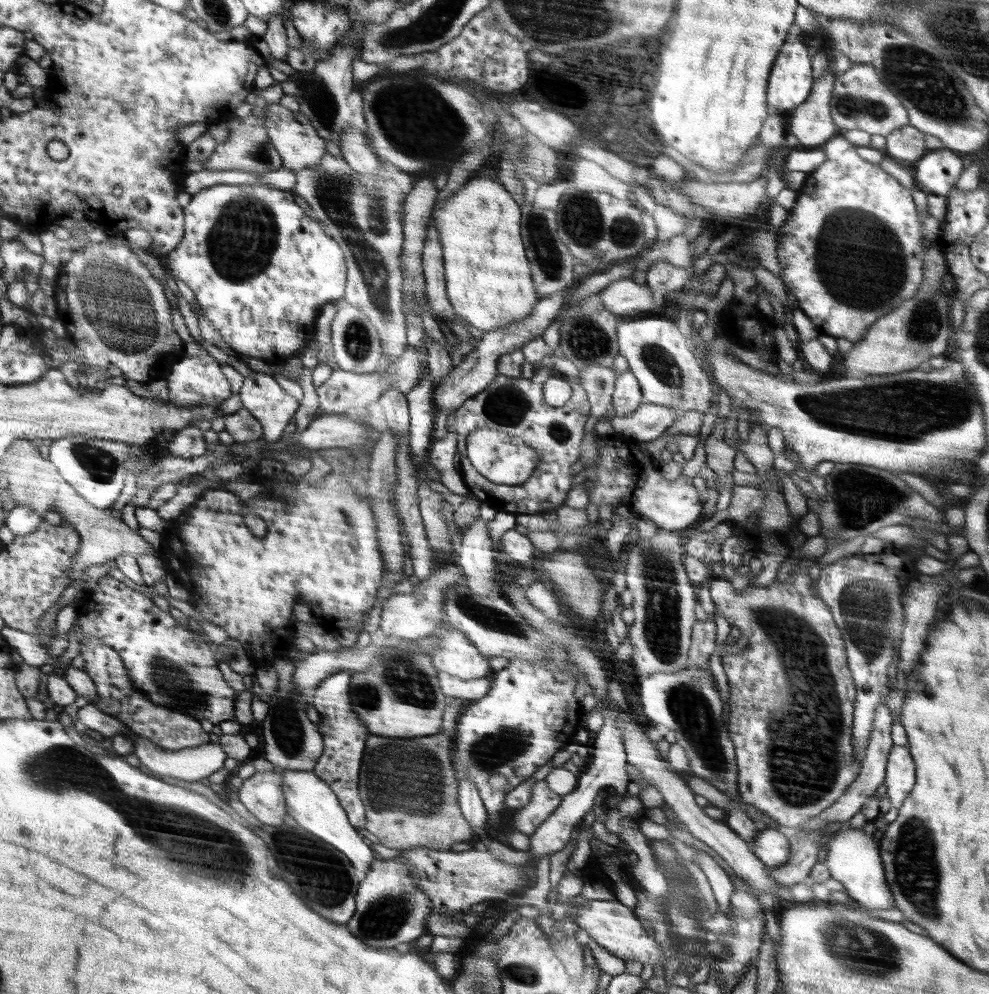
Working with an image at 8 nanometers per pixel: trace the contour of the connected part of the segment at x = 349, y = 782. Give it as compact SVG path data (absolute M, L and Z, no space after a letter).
M341 670L328 678L325 678L312 692L312 704L321 716L321 724L317 725L323 736L323 753L317 760L313 772L317 777L327 781L339 797L339 803L347 811L350 821L357 828L364 828L366 817L365 808L360 796L358 796L358 770L364 754L364 742L368 736L368 729L362 720L353 711L350 704L348 689L350 686L350 670Z

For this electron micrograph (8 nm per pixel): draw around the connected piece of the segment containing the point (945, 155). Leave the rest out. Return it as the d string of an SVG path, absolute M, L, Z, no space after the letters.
M934 150L916 166L916 180L932 194L947 196L962 173L962 160L952 150Z

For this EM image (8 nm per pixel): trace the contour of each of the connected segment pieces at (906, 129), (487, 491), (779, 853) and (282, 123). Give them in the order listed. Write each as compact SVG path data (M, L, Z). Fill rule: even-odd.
M908 124L888 133L885 137L885 148L888 156L898 158L898 160L918 160L926 154L926 145L924 145L924 135L917 127Z
M538 368L532 378L510 378L499 375L482 392L468 398L452 416L457 435L457 451L460 454L460 472L466 488L478 505L491 506L497 513L510 512L520 517L524 514L540 515L556 511L564 505L566 495L572 488L574 474L570 467L579 460L584 425L589 417L590 404L587 393L579 384L579 378L555 373L553 369ZM559 376L572 390L570 399L564 406L554 408L544 402L542 390L551 377ZM482 428L496 429L516 436L539 452L539 463L531 478L520 485L496 484L488 480L467 457L467 439L472 432Z
M761 828L750 844L752 853L769 868L778 868L790 858L789 833L785 830Z
M269 103L265 110L265 127L270 142L275 146L283 166L287 169L313 169L319 165L321 156L328 153L325 140L320 138L310 121L300 111L292 111L279 103Z

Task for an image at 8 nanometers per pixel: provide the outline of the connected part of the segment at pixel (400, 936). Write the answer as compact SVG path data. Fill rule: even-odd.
M402 854L391 860L380 860L372 864L359 886L356 913L350 920L348 928L352 928L352 936L360 936L364 944L372 944L372 948L394 948L402 942L416 940L426 930L426 918L432 914L432 901L416 887L416 881L408 875L406 861Z

